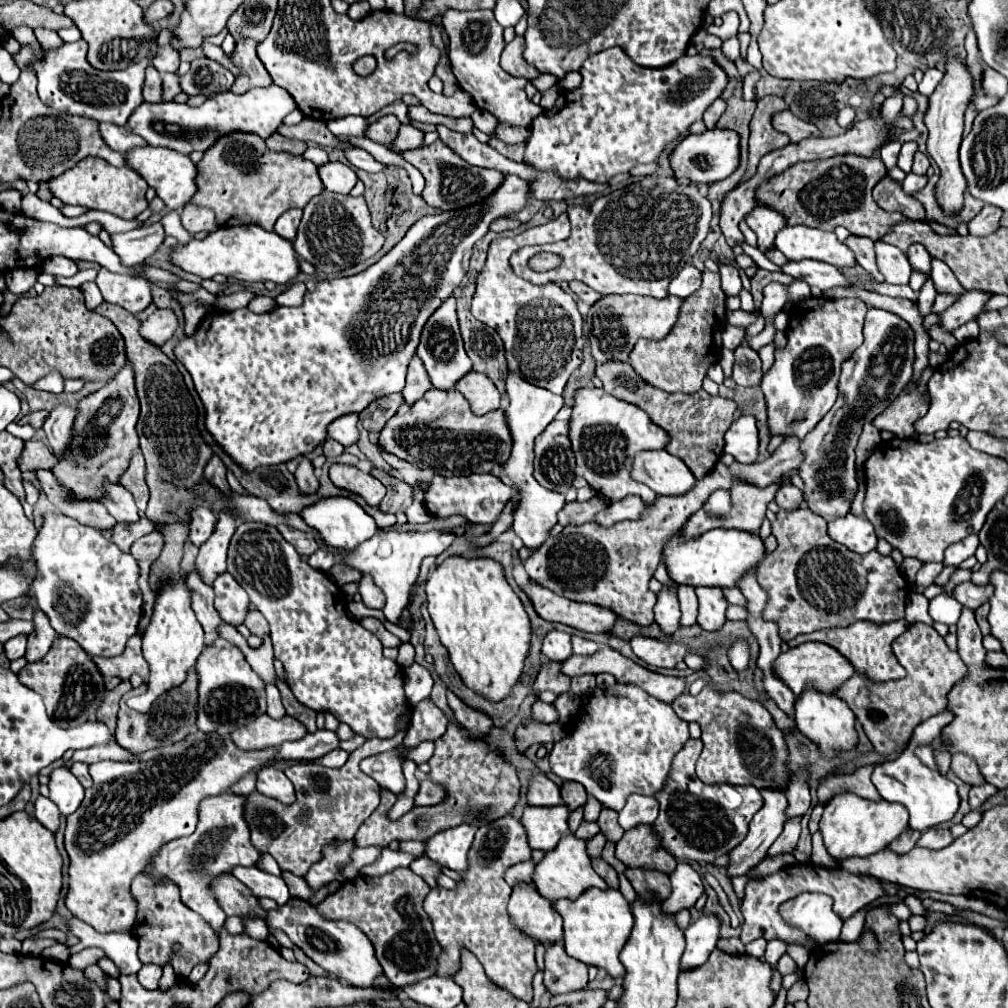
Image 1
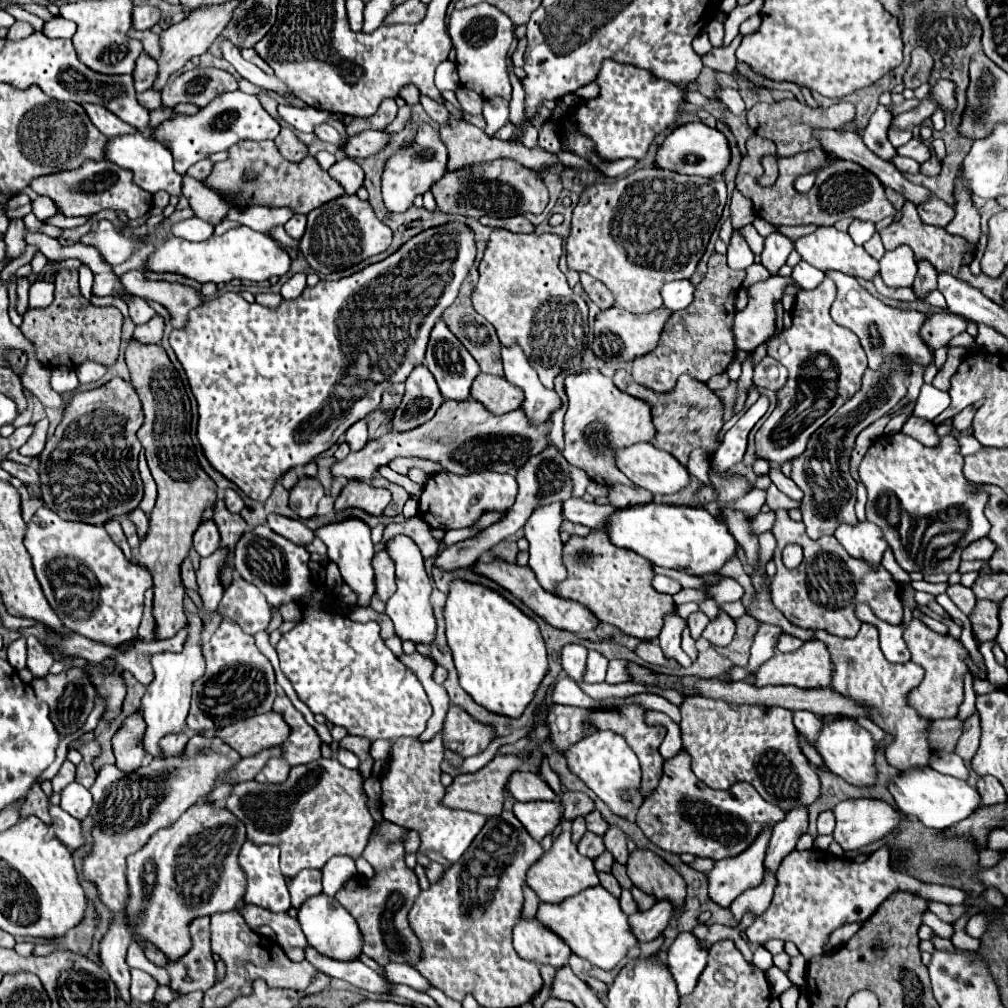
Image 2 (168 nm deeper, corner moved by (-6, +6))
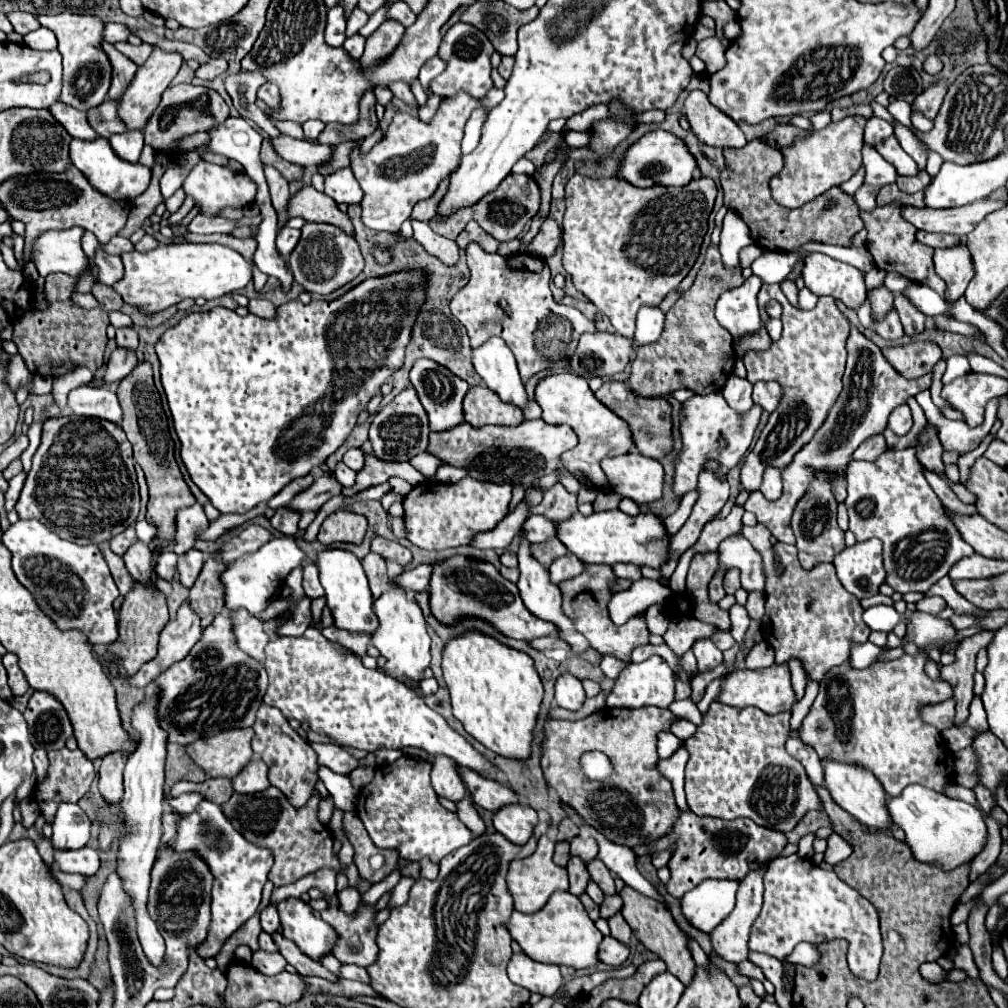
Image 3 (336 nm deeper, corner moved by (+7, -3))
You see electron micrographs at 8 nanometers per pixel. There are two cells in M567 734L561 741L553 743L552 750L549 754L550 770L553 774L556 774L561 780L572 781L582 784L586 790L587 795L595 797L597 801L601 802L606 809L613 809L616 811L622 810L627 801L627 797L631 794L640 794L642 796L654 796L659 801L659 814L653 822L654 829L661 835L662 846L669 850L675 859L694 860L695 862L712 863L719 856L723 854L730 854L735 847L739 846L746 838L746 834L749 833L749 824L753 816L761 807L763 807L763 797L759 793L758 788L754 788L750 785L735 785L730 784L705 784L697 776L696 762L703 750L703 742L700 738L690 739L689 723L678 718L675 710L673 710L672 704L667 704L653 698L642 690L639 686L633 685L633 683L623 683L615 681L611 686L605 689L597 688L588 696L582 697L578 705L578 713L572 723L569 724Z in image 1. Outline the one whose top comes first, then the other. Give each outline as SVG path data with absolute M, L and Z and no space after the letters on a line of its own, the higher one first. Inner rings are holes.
M618 681L582 697L578 713L568 727L564 738L553 743L549 754L551 772L561 780L582 784L587 795L595 797L606 809L616 811L622 810L631 794L655 797L669 778L675 755L690 739L689 723L677 717L672 704L653 698L633 683Z
M700 738L689 739L673 760L673 767L665 785L655 797L659 801L659 814L653 822L654 829L661 835L662 846L669 850L675 859L694 860L712 863L723 854L730 854L739 846L749 833L749 824L753 816L763 807L763 797L758 788L750 785L705 784L697 776L696 762L703 750Z

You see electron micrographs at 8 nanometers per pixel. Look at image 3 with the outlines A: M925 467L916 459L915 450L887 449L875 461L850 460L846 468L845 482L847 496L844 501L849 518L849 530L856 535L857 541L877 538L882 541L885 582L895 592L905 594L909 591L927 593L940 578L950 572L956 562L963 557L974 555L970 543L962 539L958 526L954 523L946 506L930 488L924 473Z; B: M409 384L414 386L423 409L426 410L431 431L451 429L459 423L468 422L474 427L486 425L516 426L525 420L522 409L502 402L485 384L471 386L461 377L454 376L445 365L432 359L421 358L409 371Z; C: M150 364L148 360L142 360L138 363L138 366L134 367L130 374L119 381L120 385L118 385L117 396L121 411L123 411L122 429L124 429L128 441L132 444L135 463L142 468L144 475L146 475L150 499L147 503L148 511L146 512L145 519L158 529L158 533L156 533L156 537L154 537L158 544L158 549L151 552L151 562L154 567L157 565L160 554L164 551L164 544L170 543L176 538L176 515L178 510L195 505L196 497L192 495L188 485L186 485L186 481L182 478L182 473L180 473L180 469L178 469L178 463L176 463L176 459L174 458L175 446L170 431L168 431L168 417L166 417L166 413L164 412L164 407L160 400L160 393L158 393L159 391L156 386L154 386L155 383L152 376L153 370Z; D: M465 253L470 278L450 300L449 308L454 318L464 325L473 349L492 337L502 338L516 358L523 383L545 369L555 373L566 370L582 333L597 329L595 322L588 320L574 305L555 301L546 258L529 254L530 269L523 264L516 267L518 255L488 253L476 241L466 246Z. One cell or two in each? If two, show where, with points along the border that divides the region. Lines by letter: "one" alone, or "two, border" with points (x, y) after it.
A: one
B: two, border (471, 386), (462, 400), (463, 419), (465, 421)
C: one
D: one

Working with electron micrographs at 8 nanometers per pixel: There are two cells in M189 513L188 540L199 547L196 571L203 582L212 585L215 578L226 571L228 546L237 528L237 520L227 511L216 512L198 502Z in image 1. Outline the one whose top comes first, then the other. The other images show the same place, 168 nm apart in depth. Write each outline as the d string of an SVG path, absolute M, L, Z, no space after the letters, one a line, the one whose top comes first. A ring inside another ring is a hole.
M196 503L196 506L190 510L190 524L188 540L197 547L205 543L211 537L213 529L217 523L217 512L212 507Z
M227 511L217 512L217 523L211 537L199 547L196 571L207 585L212 585L215 578L226 571L228 546L238 525L235 519Z

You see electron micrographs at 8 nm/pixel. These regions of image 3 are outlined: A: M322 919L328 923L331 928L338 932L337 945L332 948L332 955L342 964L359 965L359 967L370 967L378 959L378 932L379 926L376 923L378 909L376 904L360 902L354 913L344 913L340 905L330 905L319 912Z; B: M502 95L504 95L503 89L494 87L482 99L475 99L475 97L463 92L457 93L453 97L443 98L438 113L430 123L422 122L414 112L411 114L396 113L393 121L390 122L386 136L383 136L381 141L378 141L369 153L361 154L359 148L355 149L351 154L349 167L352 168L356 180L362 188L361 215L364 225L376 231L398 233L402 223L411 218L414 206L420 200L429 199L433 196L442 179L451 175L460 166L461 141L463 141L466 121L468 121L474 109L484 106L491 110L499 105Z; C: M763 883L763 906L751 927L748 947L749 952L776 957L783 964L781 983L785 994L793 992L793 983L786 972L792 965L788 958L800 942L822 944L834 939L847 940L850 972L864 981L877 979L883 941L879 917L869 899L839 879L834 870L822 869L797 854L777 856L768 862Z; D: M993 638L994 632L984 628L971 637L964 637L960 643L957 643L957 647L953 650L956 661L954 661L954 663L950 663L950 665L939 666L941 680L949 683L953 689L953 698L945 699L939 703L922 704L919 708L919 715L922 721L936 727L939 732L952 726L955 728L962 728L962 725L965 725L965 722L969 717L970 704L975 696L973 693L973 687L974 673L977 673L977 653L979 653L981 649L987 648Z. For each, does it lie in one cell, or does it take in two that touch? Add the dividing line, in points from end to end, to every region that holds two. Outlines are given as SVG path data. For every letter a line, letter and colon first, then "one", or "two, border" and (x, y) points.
A: one
B: one
C: one
D: two, border (953, 697), (954, 711), (953, 725)

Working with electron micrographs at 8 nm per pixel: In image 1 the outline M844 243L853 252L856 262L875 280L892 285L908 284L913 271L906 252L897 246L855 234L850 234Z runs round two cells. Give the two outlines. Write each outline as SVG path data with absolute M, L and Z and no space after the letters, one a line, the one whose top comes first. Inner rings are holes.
M850 234L844 243L853 252L856 262L865 269L866 273L879 282L884 281L876 264L874 241L871 238Z
M874 241L874 248L876 264L884 281L892 285L908 284L913 271L910 269L906 252L882 241Z

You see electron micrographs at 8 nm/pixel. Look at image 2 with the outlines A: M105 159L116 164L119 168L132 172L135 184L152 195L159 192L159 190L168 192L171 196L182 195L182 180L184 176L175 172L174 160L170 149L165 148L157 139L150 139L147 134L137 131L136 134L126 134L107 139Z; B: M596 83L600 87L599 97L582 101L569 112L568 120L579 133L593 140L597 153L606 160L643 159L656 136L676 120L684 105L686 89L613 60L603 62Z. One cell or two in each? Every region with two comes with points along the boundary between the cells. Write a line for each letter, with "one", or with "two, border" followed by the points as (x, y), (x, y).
A: one
B: one

